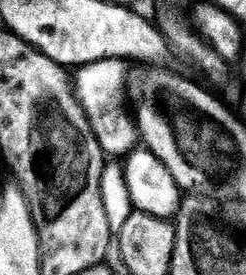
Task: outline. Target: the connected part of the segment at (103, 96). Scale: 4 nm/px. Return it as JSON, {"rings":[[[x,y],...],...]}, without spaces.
{"rings":[[[108,58],[90,66],[80,67],[75,74],[77,98],[80,99],[81,106],[89,117],[89,123],[99,144],[109,156],[113,154],[128,156],[139,146],[138,123],[134,115],[129,115],[129,110],[125,107],[125,85],[129,82],[129,69],[131,66],[128,61]]]}

